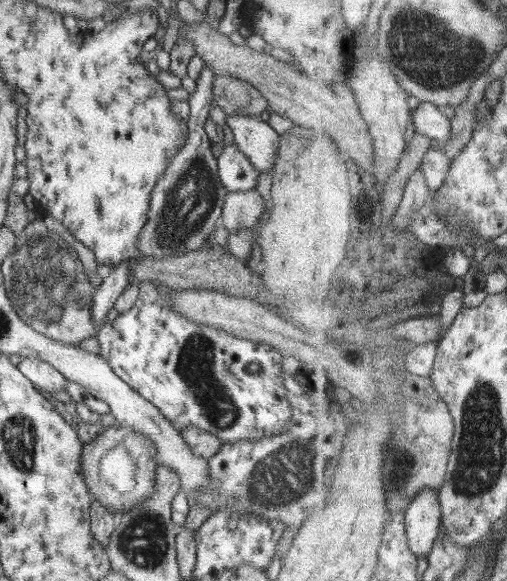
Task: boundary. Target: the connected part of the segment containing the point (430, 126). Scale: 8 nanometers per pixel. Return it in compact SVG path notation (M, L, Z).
M422 102L414 112L416 130L435 139L439 144L452 138L452 117L436 103Z

